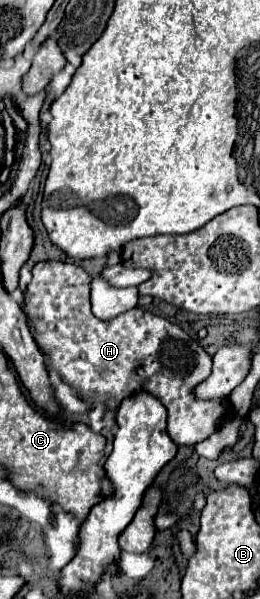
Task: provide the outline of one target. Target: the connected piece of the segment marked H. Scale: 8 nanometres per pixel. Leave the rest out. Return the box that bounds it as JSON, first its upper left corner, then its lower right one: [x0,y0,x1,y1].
[24,261,232,447]

